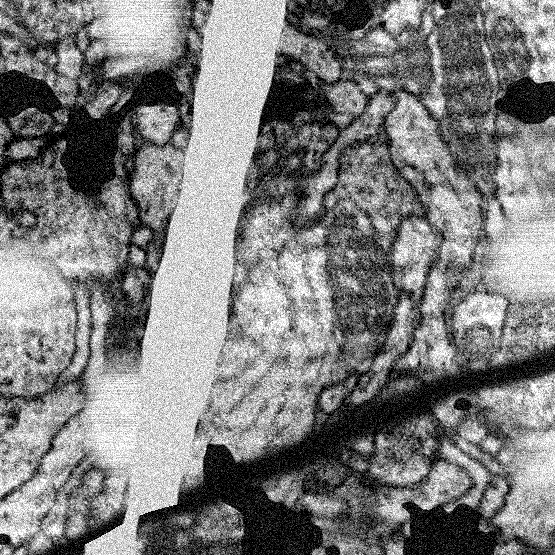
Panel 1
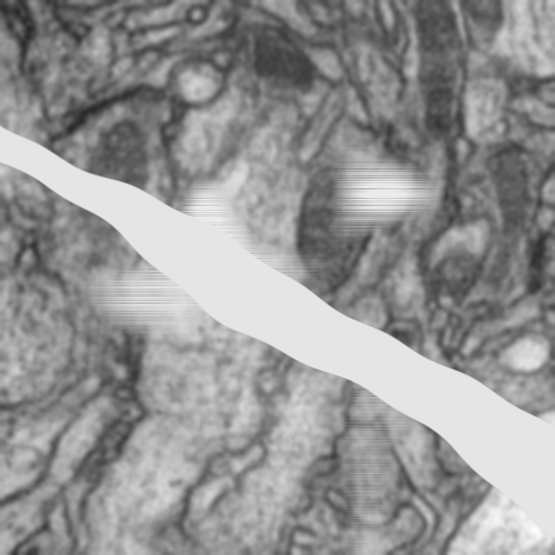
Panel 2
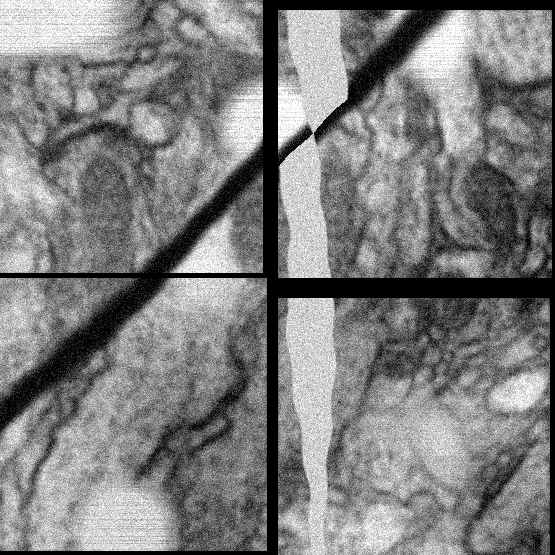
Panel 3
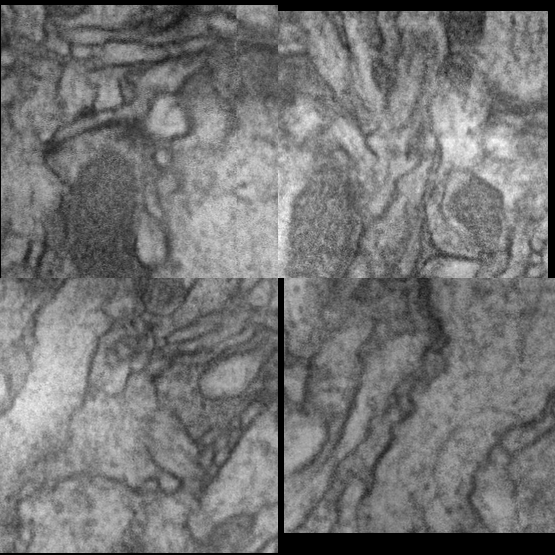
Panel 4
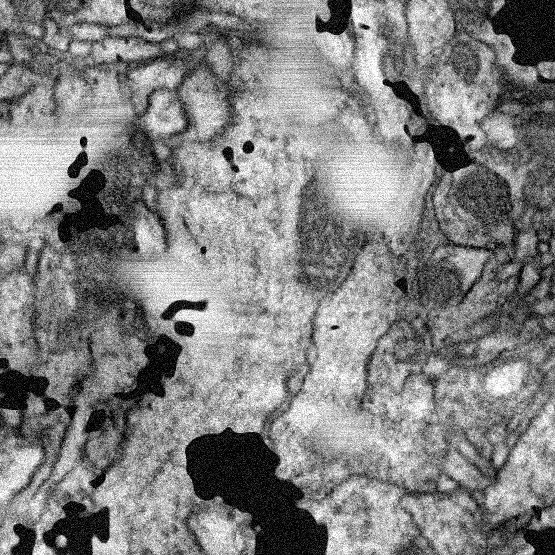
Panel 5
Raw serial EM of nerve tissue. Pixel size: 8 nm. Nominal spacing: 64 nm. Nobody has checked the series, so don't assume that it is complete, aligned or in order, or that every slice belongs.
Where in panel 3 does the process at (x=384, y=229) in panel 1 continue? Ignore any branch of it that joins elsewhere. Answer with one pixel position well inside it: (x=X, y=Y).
(x=353, y=151)

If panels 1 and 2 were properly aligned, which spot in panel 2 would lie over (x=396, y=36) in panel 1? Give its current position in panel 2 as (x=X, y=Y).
(x=372, y=4)

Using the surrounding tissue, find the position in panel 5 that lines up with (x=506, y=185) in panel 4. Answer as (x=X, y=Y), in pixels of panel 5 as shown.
(x=513, y=175)

